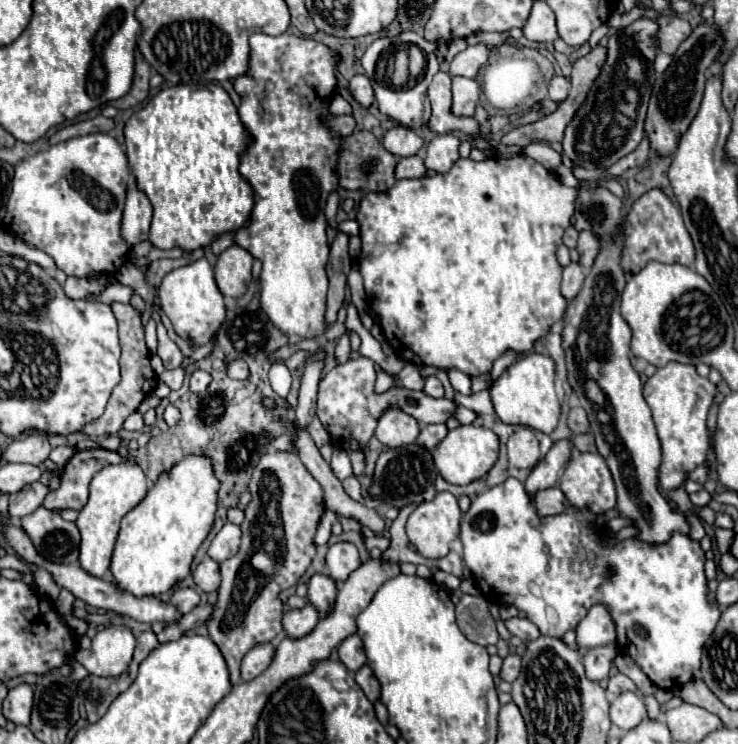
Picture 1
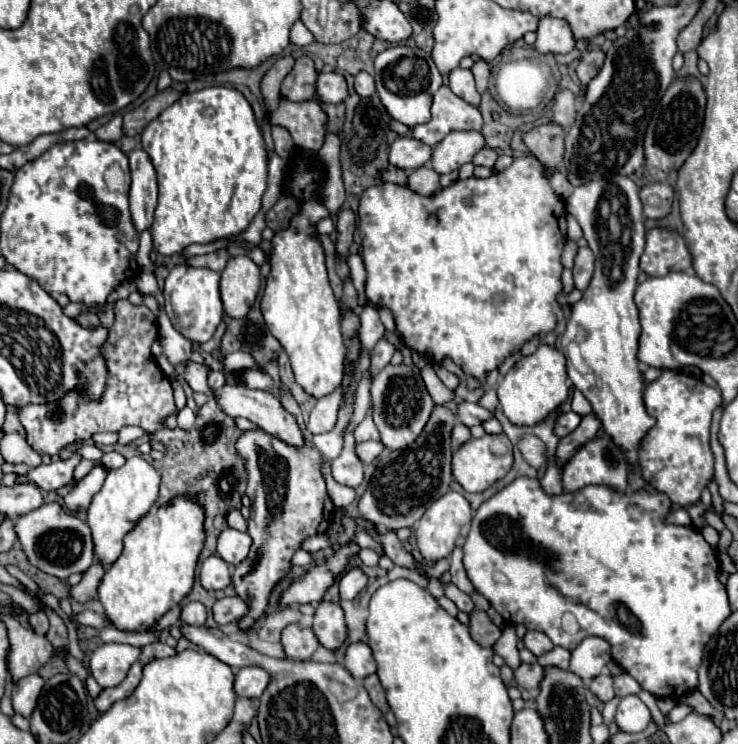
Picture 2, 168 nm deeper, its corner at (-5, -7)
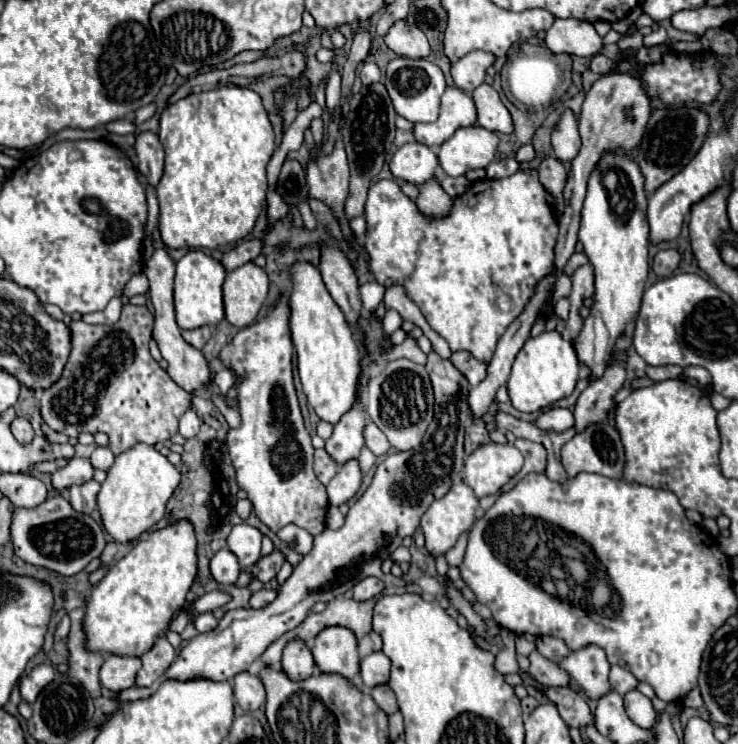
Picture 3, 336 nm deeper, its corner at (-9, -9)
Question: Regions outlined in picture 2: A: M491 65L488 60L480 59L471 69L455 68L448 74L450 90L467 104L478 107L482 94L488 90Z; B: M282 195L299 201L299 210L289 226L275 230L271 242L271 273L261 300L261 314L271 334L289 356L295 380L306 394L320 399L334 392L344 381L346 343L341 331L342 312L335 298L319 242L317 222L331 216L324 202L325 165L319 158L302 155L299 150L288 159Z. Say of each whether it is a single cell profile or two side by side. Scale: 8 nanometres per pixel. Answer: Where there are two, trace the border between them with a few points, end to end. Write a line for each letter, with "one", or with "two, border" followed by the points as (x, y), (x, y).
A: two, border (470, 69), (476, 90), (481, 95)
B: one

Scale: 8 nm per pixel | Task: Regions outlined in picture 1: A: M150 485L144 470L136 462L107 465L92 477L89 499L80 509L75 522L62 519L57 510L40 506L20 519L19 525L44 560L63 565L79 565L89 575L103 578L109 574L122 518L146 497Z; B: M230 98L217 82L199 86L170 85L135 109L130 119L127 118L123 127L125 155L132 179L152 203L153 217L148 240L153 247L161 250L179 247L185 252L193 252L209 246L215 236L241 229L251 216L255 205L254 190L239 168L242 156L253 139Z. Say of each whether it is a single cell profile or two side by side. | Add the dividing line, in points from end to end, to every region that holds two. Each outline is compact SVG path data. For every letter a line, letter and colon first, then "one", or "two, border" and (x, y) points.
A: two, border (75, 522), (80, 536), (78, 564)
B: one

